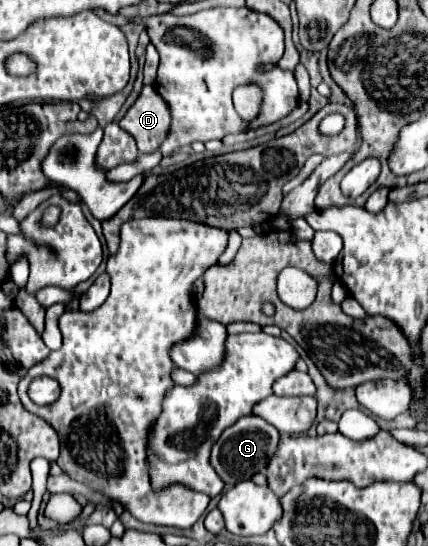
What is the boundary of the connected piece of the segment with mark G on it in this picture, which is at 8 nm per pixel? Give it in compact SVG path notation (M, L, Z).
M254 415L240 417L214 443L212 453L210 453L210 465L214 467L214 471L220 475L220 479L226 485L236 485L266 467L268 459L274 455L278 447L278 435L280 433L260 417L254 417Z

